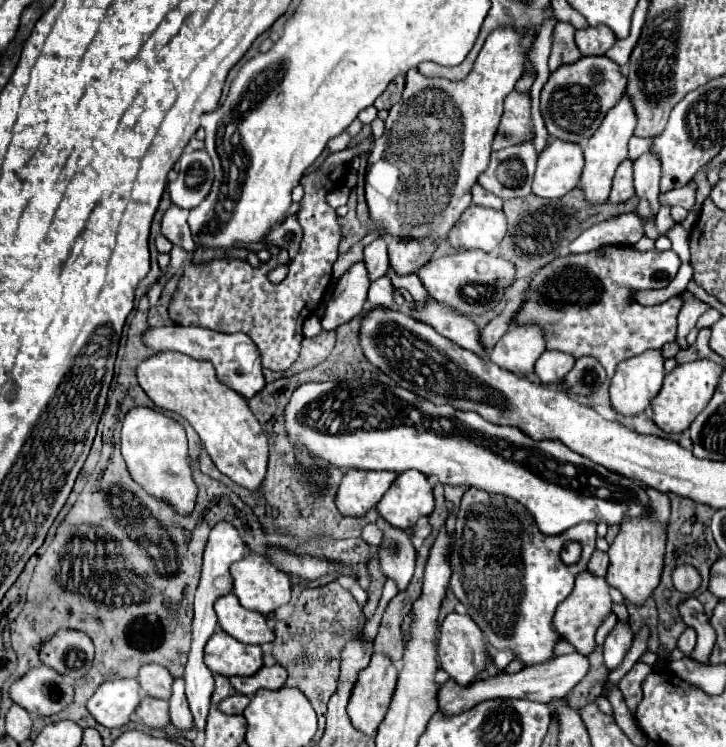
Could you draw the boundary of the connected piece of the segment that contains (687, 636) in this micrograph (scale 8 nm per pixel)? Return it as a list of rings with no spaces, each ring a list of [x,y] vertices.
[[[686,628],[684,634],[680,636],[678,640],[678,650],[684,654],[684,656],[690,656],[690,652],[694,650],[696,646],[696,632],[692,628]]]

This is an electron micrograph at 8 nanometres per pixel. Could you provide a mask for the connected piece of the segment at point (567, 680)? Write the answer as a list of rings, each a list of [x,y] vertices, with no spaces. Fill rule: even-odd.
[[[574,652],[574,654],[568,654],[568,656],[558,656],[550,664],[530,666],[530,668],[524,668],[516,674],[488,676],[484,680],[476,680],[476,682],[470,682],[466,686],[448,678],[444,684],[440,684],[438,694],[436,694],[438,710],[444,716],[454,716],[454,714],[460,714],[464,710],[470,710],[474,704],[480,704],[480,702],[486,702],[486,700],[496,700],[496,698],[526,698],[526,700],[548,704],[554,698],[564,698],[586,676],[588,670],[590,670],[588,656]]]

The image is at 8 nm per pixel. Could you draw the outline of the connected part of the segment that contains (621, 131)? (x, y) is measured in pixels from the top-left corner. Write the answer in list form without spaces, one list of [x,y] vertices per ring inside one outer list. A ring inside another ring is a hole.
[[[624,94],[620,98],[620,102],[610,108],[610,112],[606,112],[600,128],[596,130],[596,134],[588,140],[588,144],[584,146],[584,172],[580,178],[580,186],[586,192],[586,198],[590,202],[606,202],[608,194],[610,194],[610,184],[612,184],[612,176],[618,168],[618,164],[628,156],[628,140],[634,134],[636,128],[636,112],[634,112],[634,104],[630,100],[628,94]]]

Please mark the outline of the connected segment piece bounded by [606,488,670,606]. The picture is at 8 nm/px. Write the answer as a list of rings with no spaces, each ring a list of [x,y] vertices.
[[[648,488],[650,506],[654,508],[654,522],[652,520],[626,520],[622,524],[620,534],[616,536],[614,544],[608,550],[610,566],[606,572],[606,582],[610,588],[622,592],[624,600],[634,606],[642,606],[656,590],[662,572],[662,558],[664,558],[664,544],[666,544],[666,526],[670,518],[670,498],[668,494]]]

